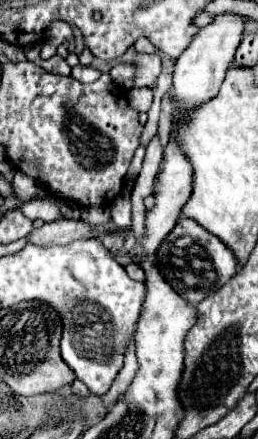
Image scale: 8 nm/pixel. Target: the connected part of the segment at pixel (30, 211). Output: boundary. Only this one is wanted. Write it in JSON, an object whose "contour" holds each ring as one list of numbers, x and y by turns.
{"contour":[[45,199,45,201,33,201,33,203,23,203,19,209,29,217,29,219,43,219,45,223,59,219,59,207,55,199]]}

